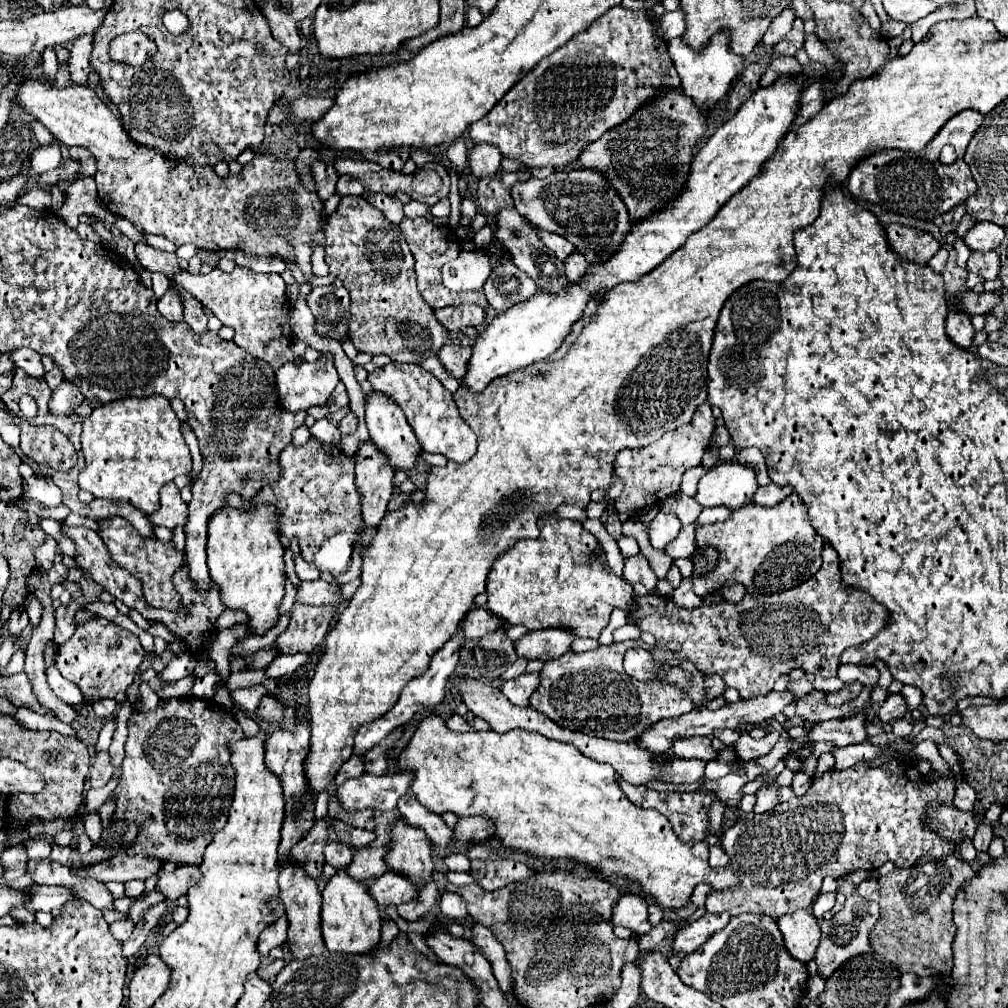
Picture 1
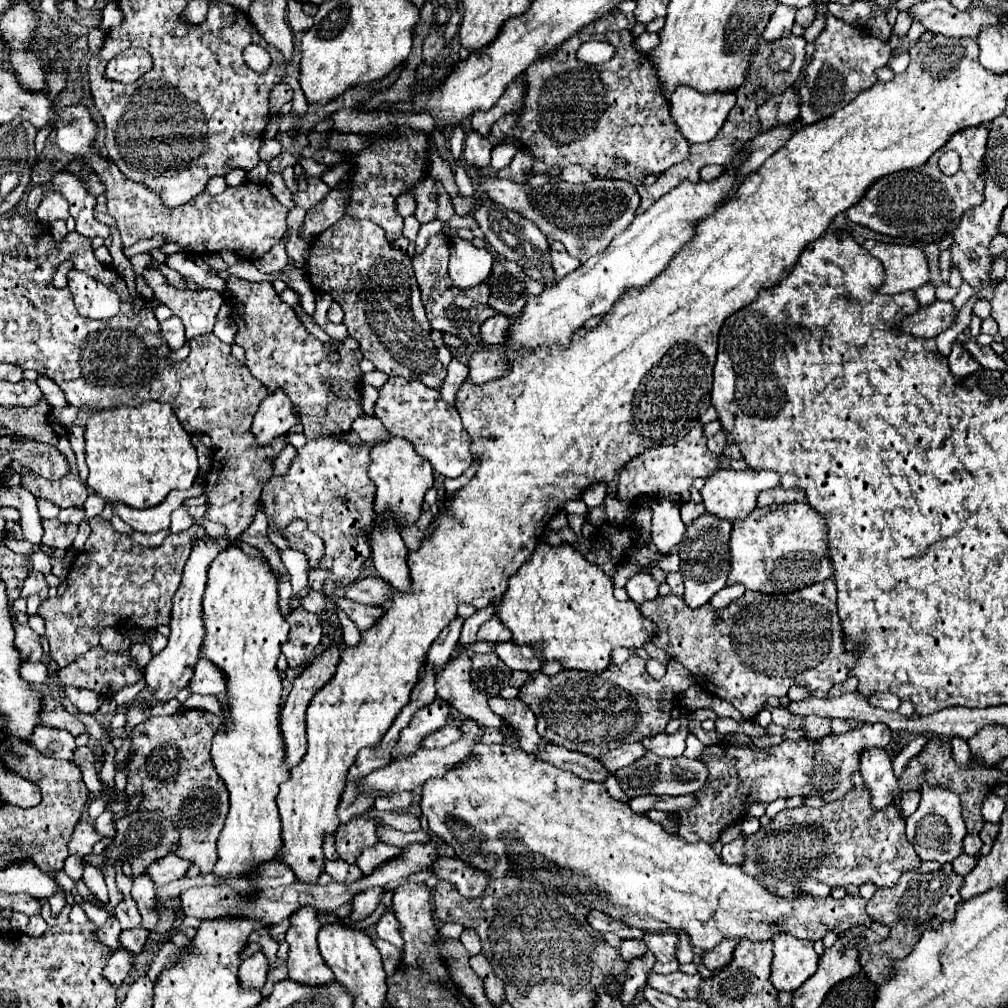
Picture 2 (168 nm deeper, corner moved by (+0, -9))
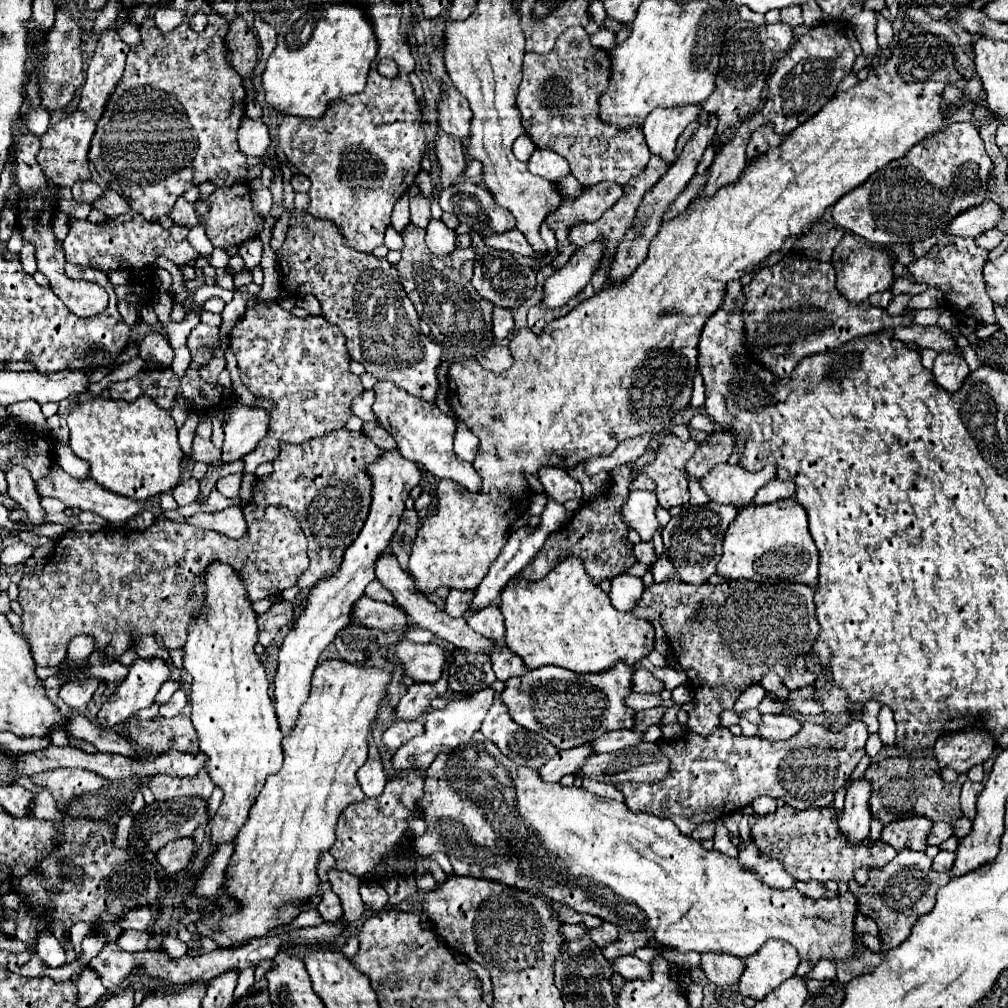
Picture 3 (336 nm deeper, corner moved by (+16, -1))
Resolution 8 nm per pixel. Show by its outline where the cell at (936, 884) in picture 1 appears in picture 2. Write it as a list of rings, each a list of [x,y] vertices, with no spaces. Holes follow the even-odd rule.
[[[922,862],[916,870],[906,872],[894,888],[878,888],[874,896],[868,900],[866,910],[872,916],[872,920],[890,926],[890,936],[880,944],[872,944],[860,950],[858,962],[862,966],[862,972],[876,984],[886,982],[892,974],[892,962],[912,952],[922,930],[936,928],[942,920],[952,918],[956,904],[960,904],[958,886],[960,876],[952,872],[952,864]]]

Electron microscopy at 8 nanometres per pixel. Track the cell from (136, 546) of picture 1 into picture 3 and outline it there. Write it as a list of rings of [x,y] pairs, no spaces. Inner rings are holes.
[[[250,504],[250,506],[244,508],[244,516],[246,516],[246,522],[248,522],[248,536],[244,536],[242,540],[232,540],[232,538],[228,538],[228,536],[224,536],[224,534],[218,534],[218,532],[214,532],[214,530],[202,530],[202,528],[196,528],[196,526],[192,526],[192,524],[188,524],[188,522],[184,522],[184,524],[172,522],[172,520],[168,520],[164,514],[156,516],[154,524],[152,524],[150,528],[146,528],[146,530],[140,530],[140,532],[132,532],[132,530],[126,530],[126,528],[116,528],[116,530],[114,530],[114,528],[106,528],[106,530],[98,530],[98,532],[76,532],[76,530],[64,532],[64,534],[56,540],[54,552],[52,552],[52,556],[48,558],[48,562],[44,564],[42,574],[40,574],[40,576],[30,576],[30,574],[26,574],[26,576],[20,580],[20,584],[18,584],[18,590],[20,590],[18,602],[20,602],[20,606],[22,606],[22,622],[24,622],[22,630],[24,630],[24,634],[26,634],[28,640],[30,640],[30,648],[32,648],[34,662],[36,662],[38,666],[58,666],[58,664],[64,660],[64,656],[66,656],[66,646],[70,644],[70,640],[76,638],[76,636],[80,636],[80,634],[90,634],[90,636],[94,636],[94,638],[96,638],[96,650],[104,652],[104,654],[106,654],[108,658],[112,658],[112,660],[114,660],[118,654],[122,654],[124,650],[128,650],[128,648],[132,646],[132,642],[138,640],[140,636],[154,634],[154,632],[164,638],[166,648],[170,648],[170,650],[182,648],[182,646],[184,646],[184,640],[186,640],[186,624],[188,624],[188,620],[192,618],[192,614],[202,606],[202,598],[204,598],[204,594],[202,594],[202,592],[204,592],[204,576],[202,576],[202,572],[206,570],[208,562],[212,562],[212,560],[226,562],[226,564],[230,564],[232,568],[236,568],[236,570],[240,572],[240,576],[244,578],[246,588],[248,588],[248,598],[250,598],[252,602],[262,600],[262,598],[268,598],[268,596],[278,596],[282,590],[294,586],[296,580],[298,580],[298,576],[308,568],[308,554],[306,554],[306,542],[308,542],[308,540],[306,540],[306,536],[304,536],[304,532],[302,532],[298,520],[294,518],[294,514],[292,514],[288,508],[282,508],[282,506],[266,506],[266,508],[260,508],[260,506],[252,506],[252,504]]]

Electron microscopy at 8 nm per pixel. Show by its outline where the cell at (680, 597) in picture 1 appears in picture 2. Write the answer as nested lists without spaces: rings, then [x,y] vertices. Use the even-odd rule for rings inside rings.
[[[702,514],[696,520],[692,520],[686,526],[684,540],[680,542],[680,572],[684,576],[686,592],[684,600],[690,608],[698,608],[706,604],[718,590],[726,586],[726,578],[730,572],[730,534],[732,534],[732,522],[720,520],[712,514]]]

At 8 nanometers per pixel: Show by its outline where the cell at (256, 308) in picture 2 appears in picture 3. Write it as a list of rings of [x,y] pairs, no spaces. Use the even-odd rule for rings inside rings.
[[[260,300],[252,308],[246,308],[244,316],[234,324],[230,330],[230,346],[238,360],[238,370],[242,382],[254,396],[270,396],[276,400],[278,408],[270,412],[270,428],[246,458],[244,458],[244,472],[254,474],[256,468],[268,460],[278,456],[278,442],[306,442],[310,438],[322,436],[330,430],[340,430],[352,416],[350,402],[358,396],[364,388],[358,376],[354,376],[348,368],[350,356],[346,356],[346,340],[340,328],[328,324],[322,316],[304,316],[298,318],[292,312],[286,312],[278,302]]]

